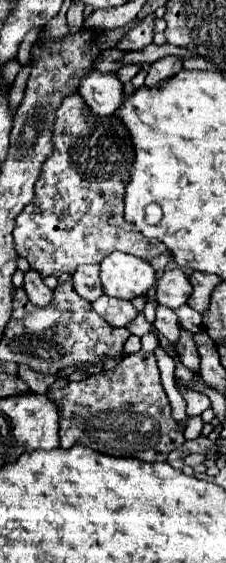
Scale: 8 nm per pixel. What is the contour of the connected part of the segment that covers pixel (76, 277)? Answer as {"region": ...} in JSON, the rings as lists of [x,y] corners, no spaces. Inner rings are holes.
{"region":[[[81,265],[73,273],[73,287],[79,297],[95,301],[103,295],[99,285],[99,265]]]}

